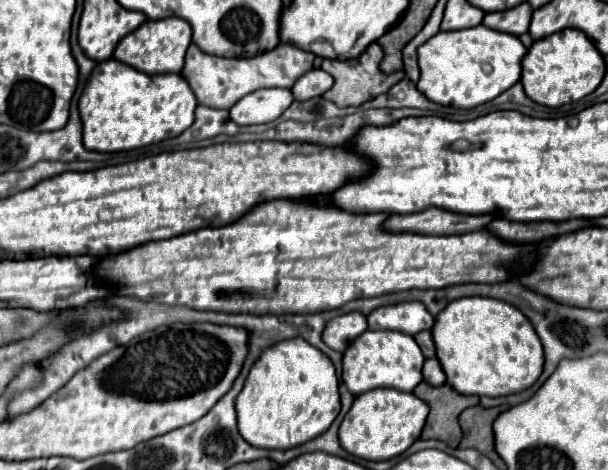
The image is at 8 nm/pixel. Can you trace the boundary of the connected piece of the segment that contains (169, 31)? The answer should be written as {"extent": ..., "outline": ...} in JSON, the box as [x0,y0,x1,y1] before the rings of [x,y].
{"extent":[114,17,192,75],"outline":[[[180,17],[146,21],[142,27],[138,27],[138,31],[132,31],[130,35],[126,35],[126,39],[122,39],[122,43],[118,43],[114,57],[148,75],[180,73],[184,67],[184,55],[190,43],[192,43],[192,29],[188,21]]]}

